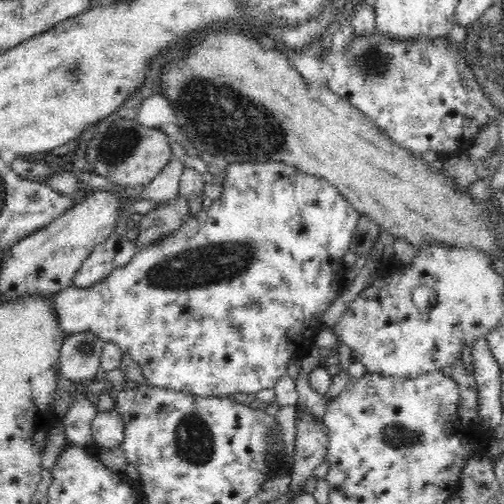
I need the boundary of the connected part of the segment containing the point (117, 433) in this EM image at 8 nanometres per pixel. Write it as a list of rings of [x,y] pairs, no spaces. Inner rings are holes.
[[[116,408],[106,413],[98,413],[91,423],[95,444],[106,449],[121,447],[124,440],[125,424],[123,422]]]

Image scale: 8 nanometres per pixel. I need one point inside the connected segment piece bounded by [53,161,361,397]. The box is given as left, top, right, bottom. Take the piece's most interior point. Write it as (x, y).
(218, 307)

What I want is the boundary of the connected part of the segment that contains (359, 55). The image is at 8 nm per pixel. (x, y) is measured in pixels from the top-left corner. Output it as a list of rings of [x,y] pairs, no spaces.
[[[376,30],[374,34],[368,36],[354,34],[350,45],[346,45],[338,37],[332,46],[325,49],[321,58],[332,62],[331,66],[334,69],[334,75],[328,81],[327,88],[362,111],[380,127],[380,131],[384,131],[392,138],[394,143],[412,151],[416,157],[421,158],[421,154],[429,150],[454,155],[460,152],[461,144],[470,143],[478,132],[502,116],[502,110],[496,108],[484,94],[473,75],[465,59],[466,50],[458,49],[450,37],[402,40],[390,38],[387,34]]]

